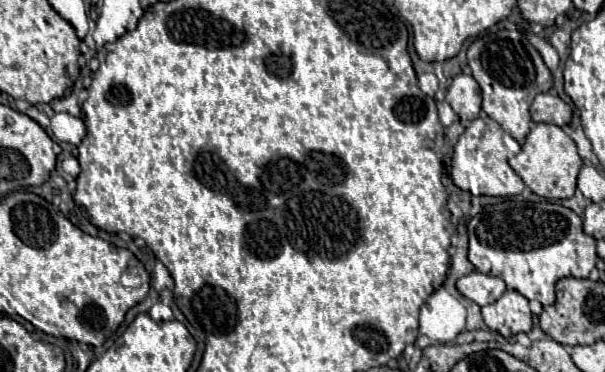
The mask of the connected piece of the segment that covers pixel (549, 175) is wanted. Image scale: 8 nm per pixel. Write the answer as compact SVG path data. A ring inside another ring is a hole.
M536 124L530 134L526 136L526 142L520 150L520 154L512 156L510 160L512 170L524 180L524 184L538 196L548 200L564 200L572 198L576 190L576 178L578 170L582 166L582 158L576 150L574 140L556 124Z

